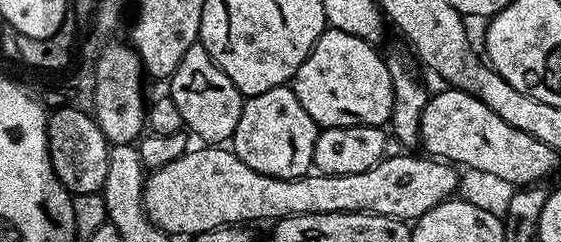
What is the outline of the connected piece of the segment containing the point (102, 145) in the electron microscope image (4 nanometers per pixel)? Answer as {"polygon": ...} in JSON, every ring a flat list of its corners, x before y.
{"polygon":[[73,107,58,108,49,114,46,123,48,151,54,175,59,183,70,190,71,194,97,194,108,175,109,153,111,146,100,131,98,122,89,112]]}

